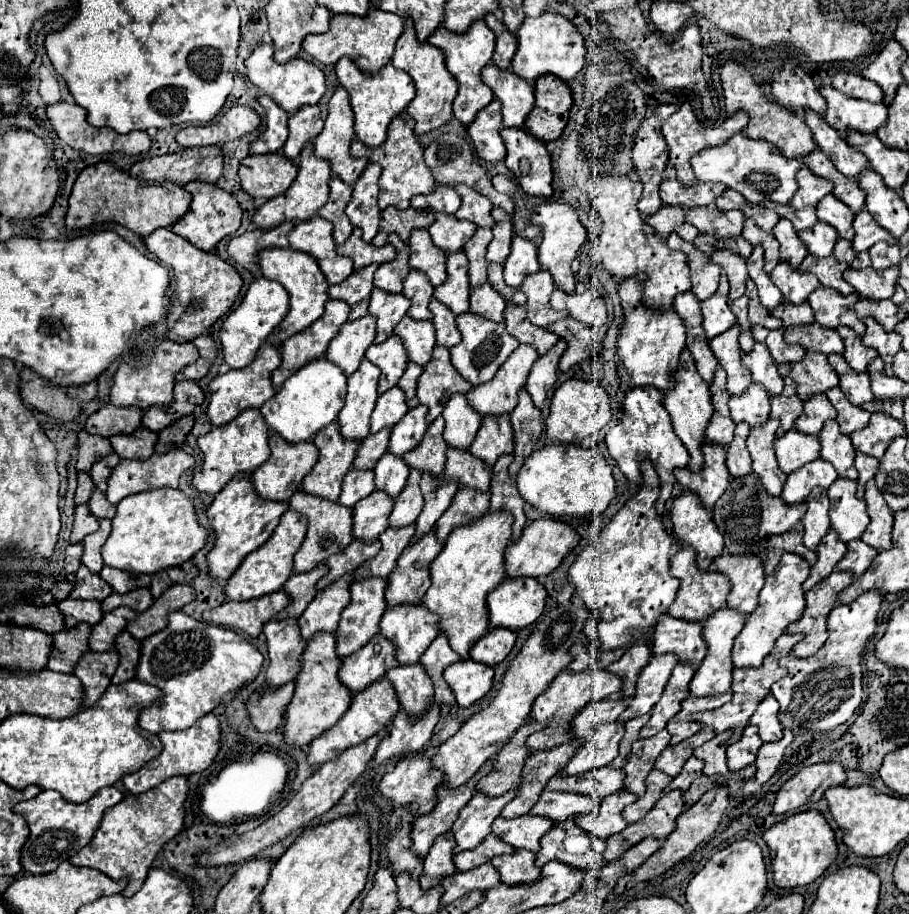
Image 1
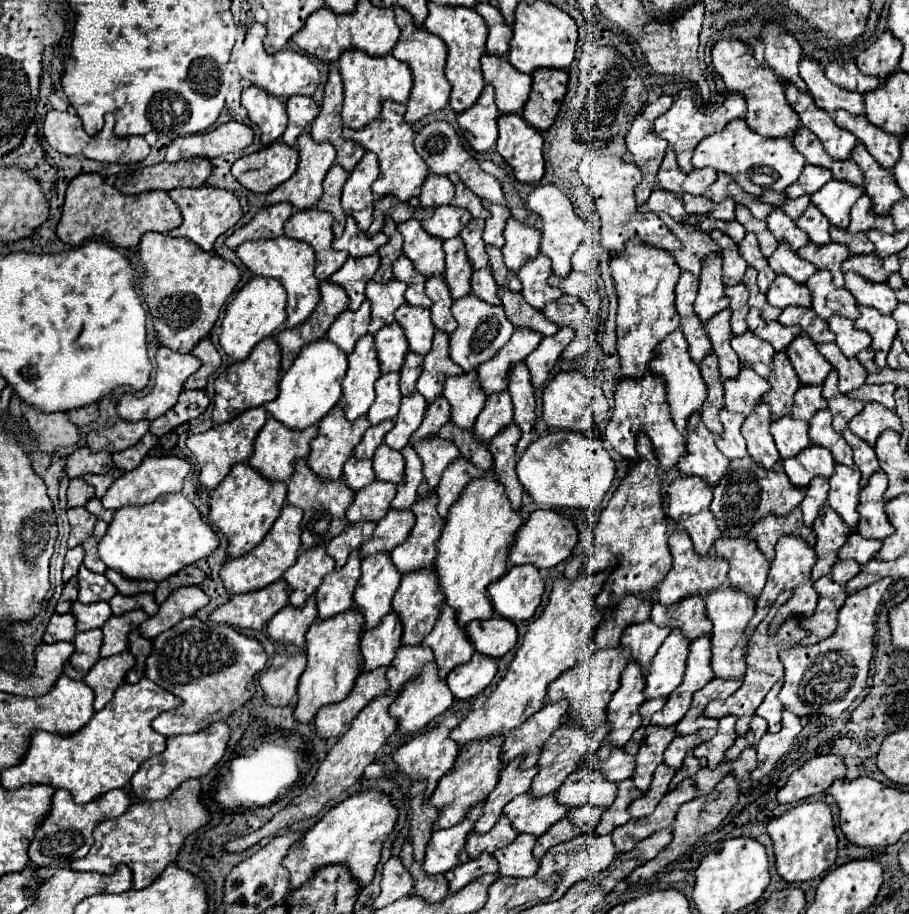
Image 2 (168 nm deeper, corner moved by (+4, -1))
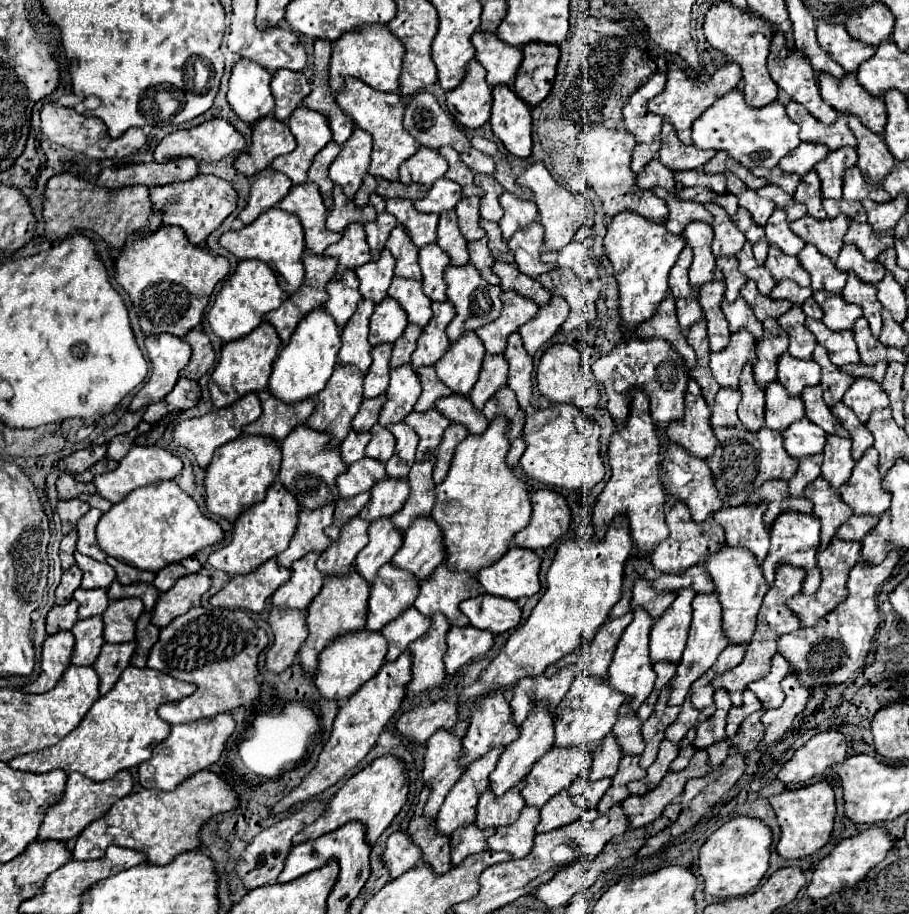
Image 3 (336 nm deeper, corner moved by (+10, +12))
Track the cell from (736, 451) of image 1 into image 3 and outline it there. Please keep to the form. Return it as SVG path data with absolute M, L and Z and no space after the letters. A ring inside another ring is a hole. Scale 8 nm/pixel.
M721 387L715 405L711 407L711 425L713 427L737 427L739 417L737 417L737 405L741 401L741 391L739 389L725 389Z

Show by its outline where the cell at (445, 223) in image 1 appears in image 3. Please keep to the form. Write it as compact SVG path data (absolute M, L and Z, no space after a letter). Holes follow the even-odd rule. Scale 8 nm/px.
M443 177L431 185L431 189L427 191L427 195L423 199L413 201L413 205L417 211L439 215L445 209L453 209L461 197L463 197L461 187Z

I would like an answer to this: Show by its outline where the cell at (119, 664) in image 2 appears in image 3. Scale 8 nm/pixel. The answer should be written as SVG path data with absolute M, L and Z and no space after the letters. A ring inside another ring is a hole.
M133 641L131 643L119 643L119 645L111 645L111 643L103 645L101 655L93 663L93 669L101 677L101 685L99 685L101 695L105 695L117 683L123 669L129 665L133 651L135 651Z

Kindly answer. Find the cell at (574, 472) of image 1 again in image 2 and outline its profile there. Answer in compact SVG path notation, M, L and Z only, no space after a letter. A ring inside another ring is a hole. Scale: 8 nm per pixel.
M557 430L527 446L517 462L517 476L525 492L541 508L597 508L615 478L615 462L601 440Z

